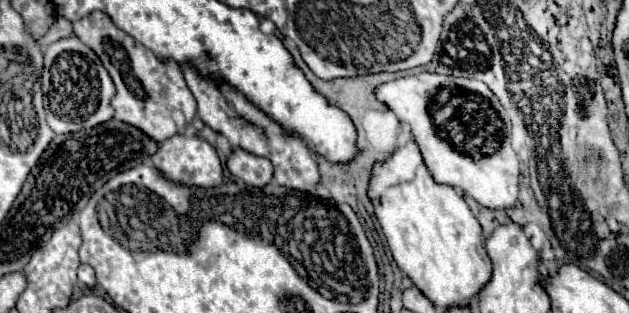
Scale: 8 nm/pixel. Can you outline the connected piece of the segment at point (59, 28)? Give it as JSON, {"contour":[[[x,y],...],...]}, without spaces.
{"contour":[[[57,17],[55,23],[51,25],[51,29],[47,31],[47,35],[41,39],[43,45],[51,43],[51,41],[57,41],[57,39],[63,39],[63,37],[71,37],[73,31],[71,31],[71,21],[69,19],[63,19],[63,17]]]}

